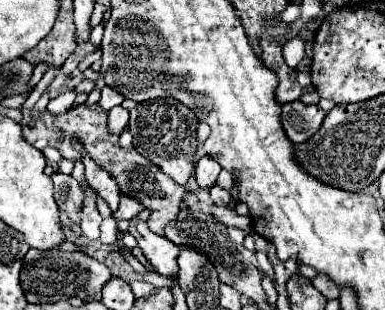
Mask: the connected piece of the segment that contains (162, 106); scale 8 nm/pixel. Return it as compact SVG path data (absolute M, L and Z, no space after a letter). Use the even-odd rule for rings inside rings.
M170 97L138 103L130 111L130 121L128 121L128 129L134 137L134 147L138 149L138 153L146 155L146 159L156 163L178 185L186 185L186 181L194 173L196 125L198 125L198 119L194 119L188 107Z

